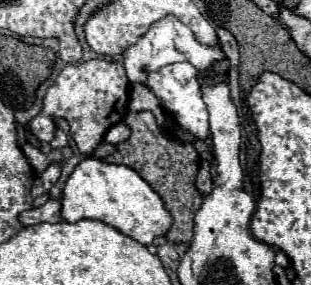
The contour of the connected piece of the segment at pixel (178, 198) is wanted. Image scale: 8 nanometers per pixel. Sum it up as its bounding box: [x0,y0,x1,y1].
[106,111,202,243]

